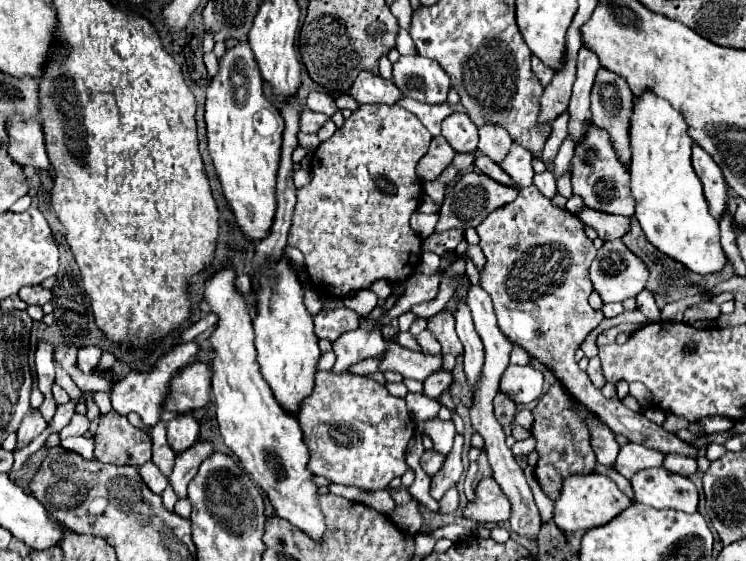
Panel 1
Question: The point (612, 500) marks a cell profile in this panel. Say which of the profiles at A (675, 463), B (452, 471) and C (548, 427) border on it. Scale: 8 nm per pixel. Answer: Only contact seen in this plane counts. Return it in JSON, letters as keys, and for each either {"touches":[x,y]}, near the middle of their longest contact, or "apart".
{"A":"apart","B":"apart","C":{"touches":[567,477]}}

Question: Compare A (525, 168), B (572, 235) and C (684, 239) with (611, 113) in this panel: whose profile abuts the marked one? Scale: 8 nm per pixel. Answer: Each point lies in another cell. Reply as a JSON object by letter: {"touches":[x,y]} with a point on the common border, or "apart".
{"A":"apart","B":"apart","C":{"touches":[629,133]}}

